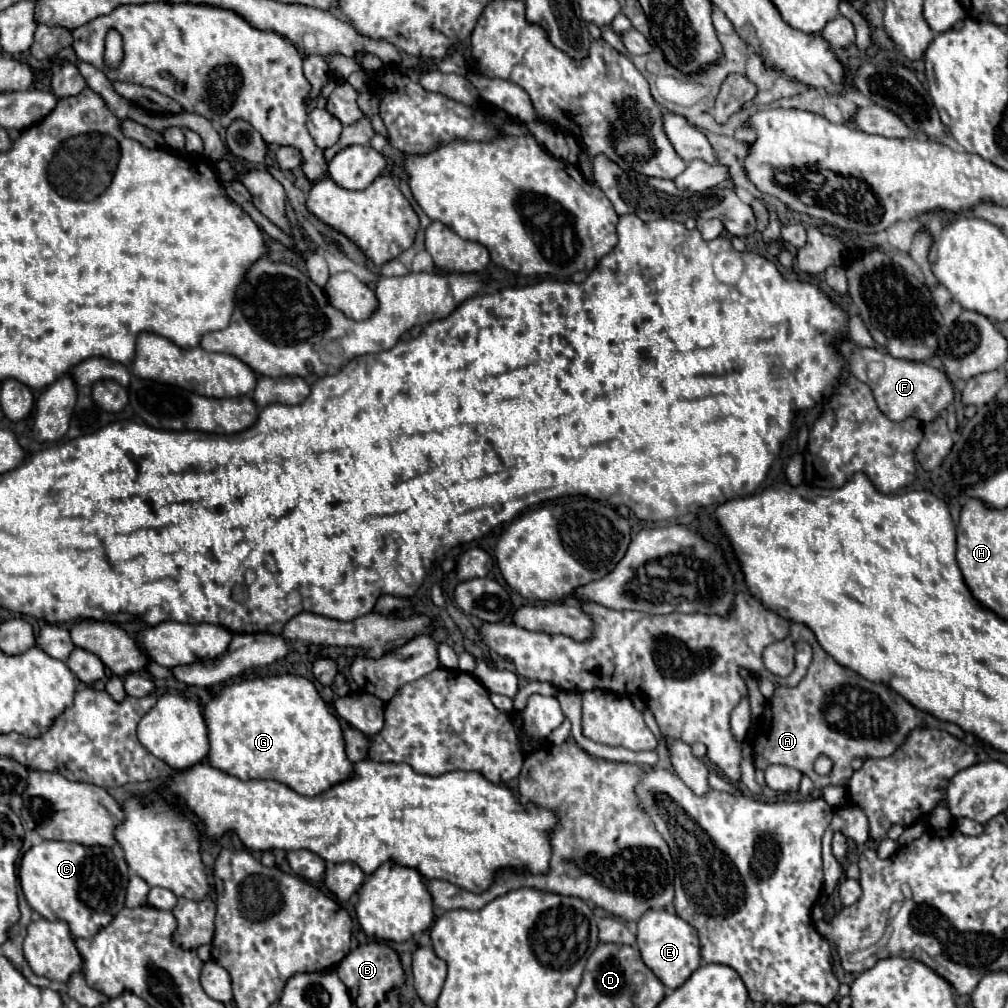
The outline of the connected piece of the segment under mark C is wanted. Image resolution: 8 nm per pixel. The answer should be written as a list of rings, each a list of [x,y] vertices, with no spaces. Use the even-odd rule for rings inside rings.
[[[41,841],[23,855],[19,865],[19,883],[29,907],[49,921],[67,921],[75,939],[93,937],[101,925],[109,925],[113,919],[111,909],[125,907],[127,881],[129,867],[119,847],[85,847],[65,841]]]

